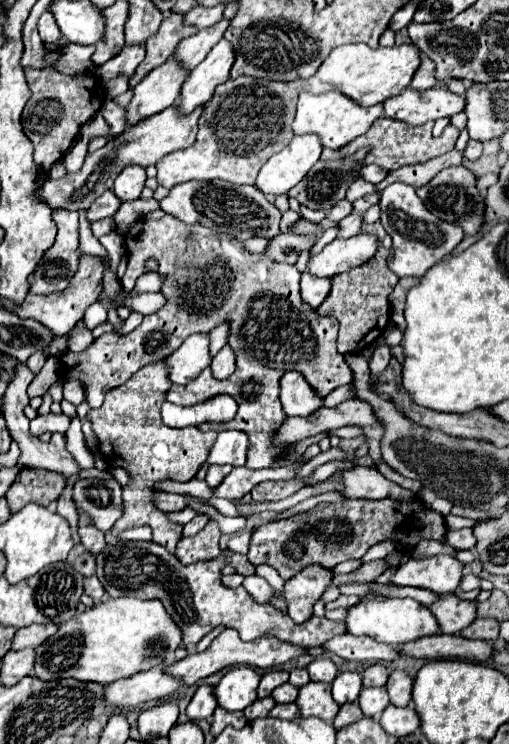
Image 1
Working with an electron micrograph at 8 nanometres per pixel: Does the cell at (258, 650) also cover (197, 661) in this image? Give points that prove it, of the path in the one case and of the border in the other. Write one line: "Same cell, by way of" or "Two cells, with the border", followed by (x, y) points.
Same cell, by way of (227, 655)

